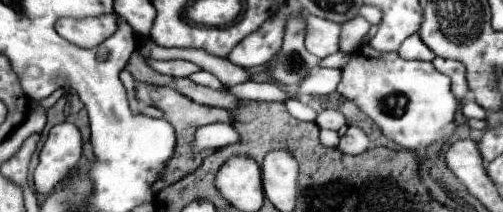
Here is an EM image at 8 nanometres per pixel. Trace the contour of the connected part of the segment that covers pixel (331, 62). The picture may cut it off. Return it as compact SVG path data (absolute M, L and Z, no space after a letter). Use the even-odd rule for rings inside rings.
M338 51L337 53L324 58L320 62L320 65L328 68L342 69L348 63L350 56L351 53Z

